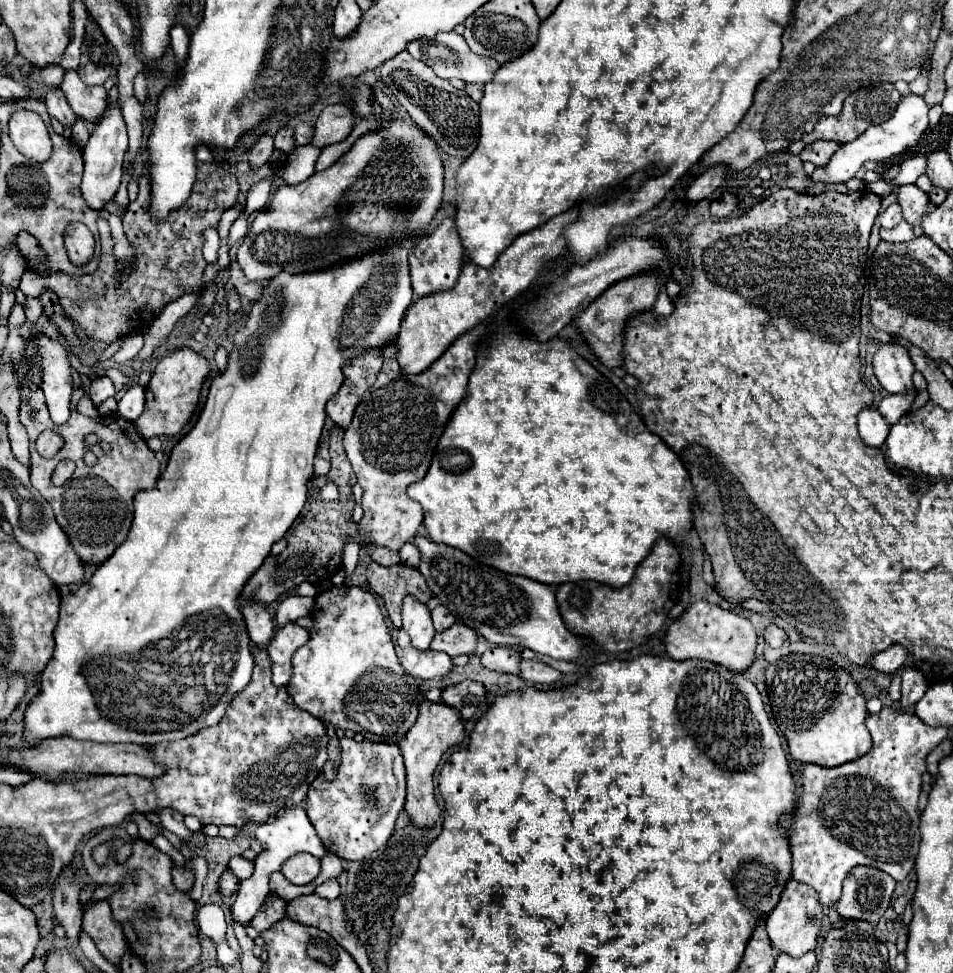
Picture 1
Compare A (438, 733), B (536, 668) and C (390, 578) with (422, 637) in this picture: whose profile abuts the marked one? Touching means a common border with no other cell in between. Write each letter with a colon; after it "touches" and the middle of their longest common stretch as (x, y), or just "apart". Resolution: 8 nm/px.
A: apart
B: apart
C: touches (402, 603)

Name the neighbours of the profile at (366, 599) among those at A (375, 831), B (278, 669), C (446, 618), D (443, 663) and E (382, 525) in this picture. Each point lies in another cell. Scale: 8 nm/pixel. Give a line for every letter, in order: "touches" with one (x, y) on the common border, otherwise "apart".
A: touches (380, 742)
B: touches (294, 653)
C: apart
D: touches (407, 672)
E: apart

